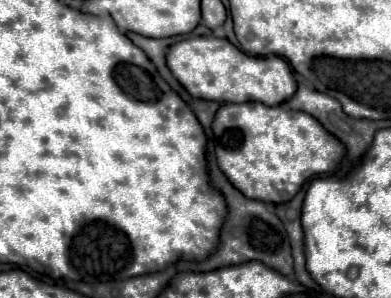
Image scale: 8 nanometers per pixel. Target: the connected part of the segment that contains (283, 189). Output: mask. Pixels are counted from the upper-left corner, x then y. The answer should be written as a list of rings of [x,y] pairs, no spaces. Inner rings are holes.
[[[257,102],[223,104],[213,118],[211,130],[217,136],[217,164],[227,180],[247,198],[271,204],[287,204],[311,176],[335,170],[345,154],[343,144],[335,136],[325,132],[325,128],[313,116],[309,116],[307,112],[285,110],[283,106],[265,106]]]

